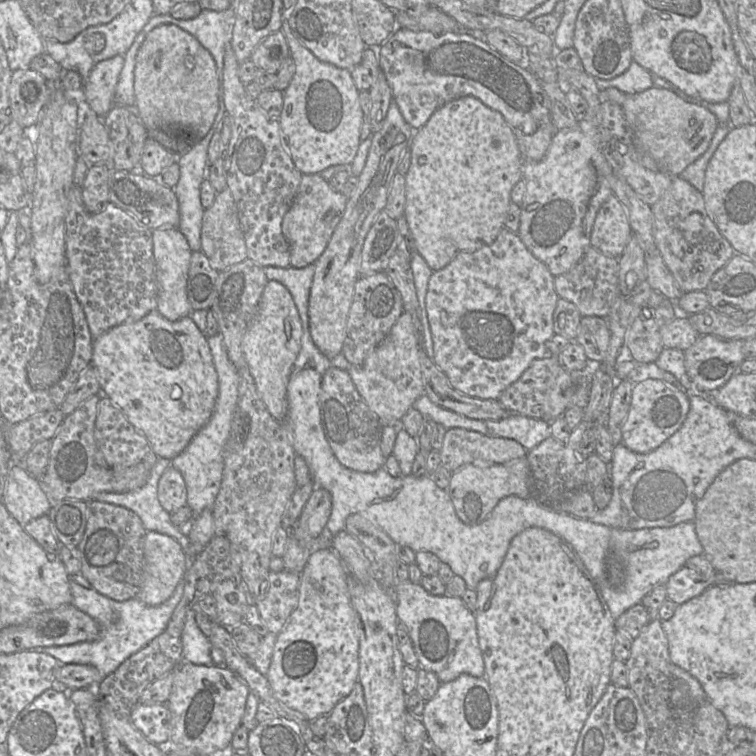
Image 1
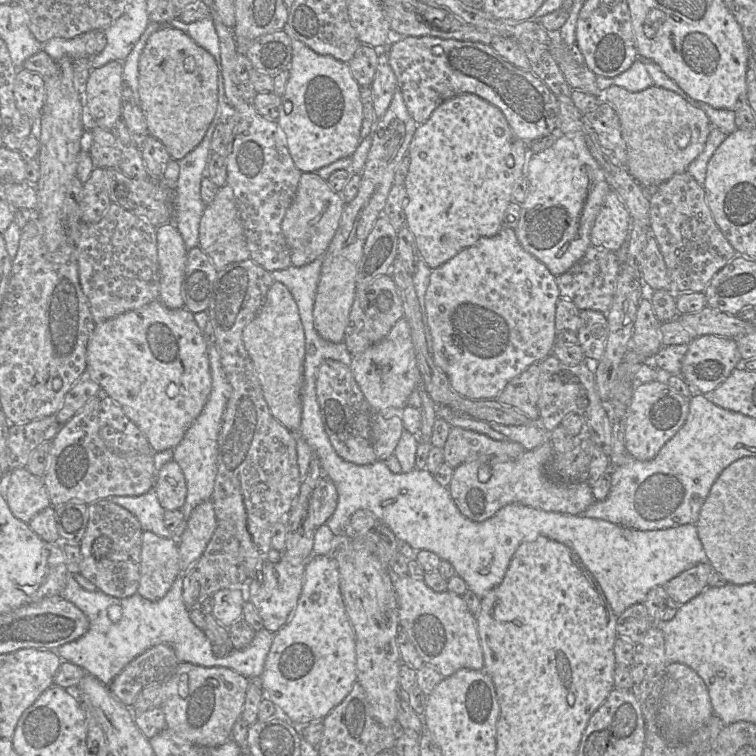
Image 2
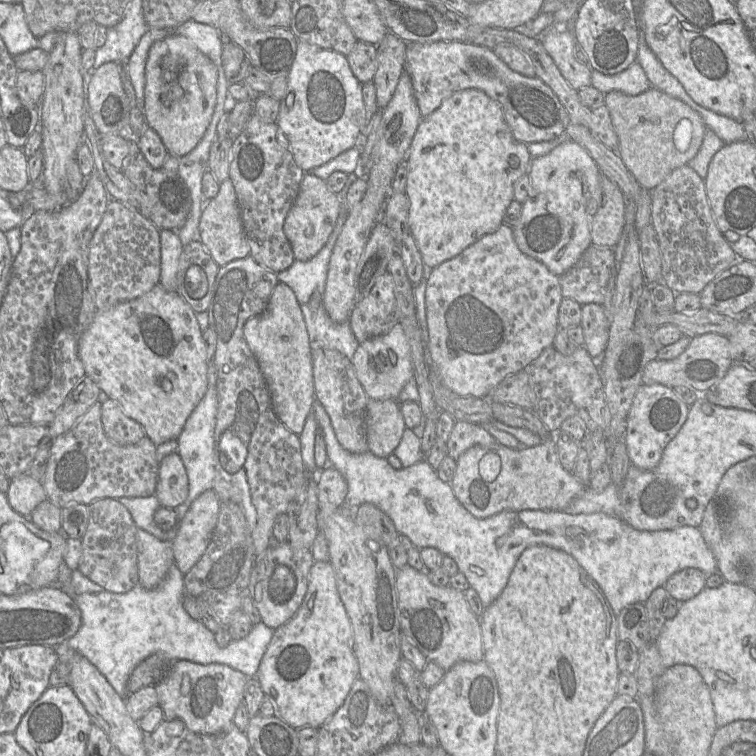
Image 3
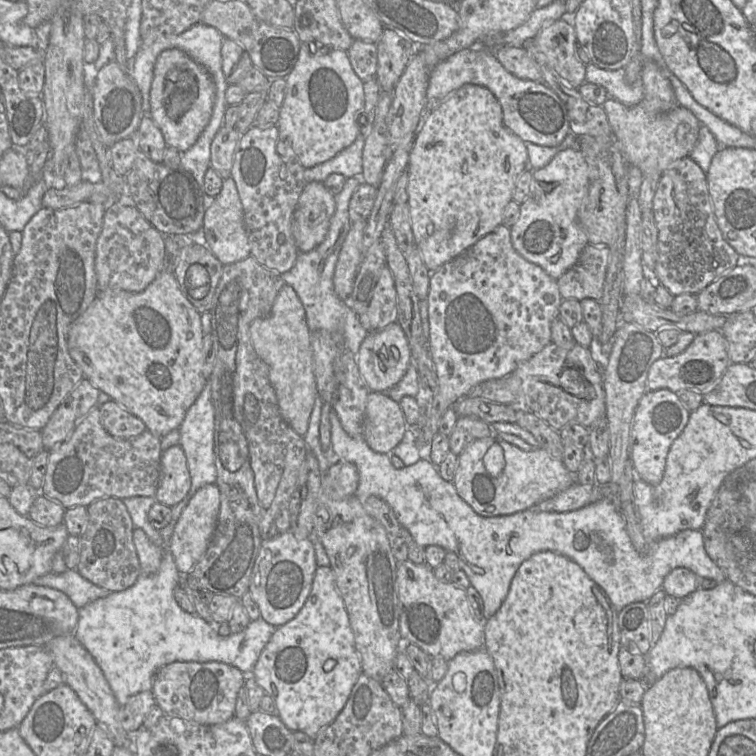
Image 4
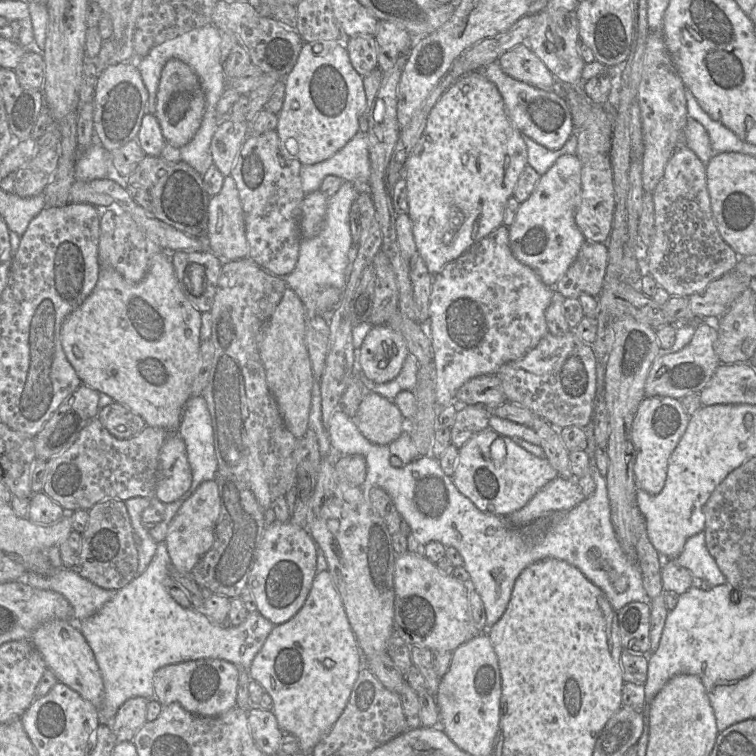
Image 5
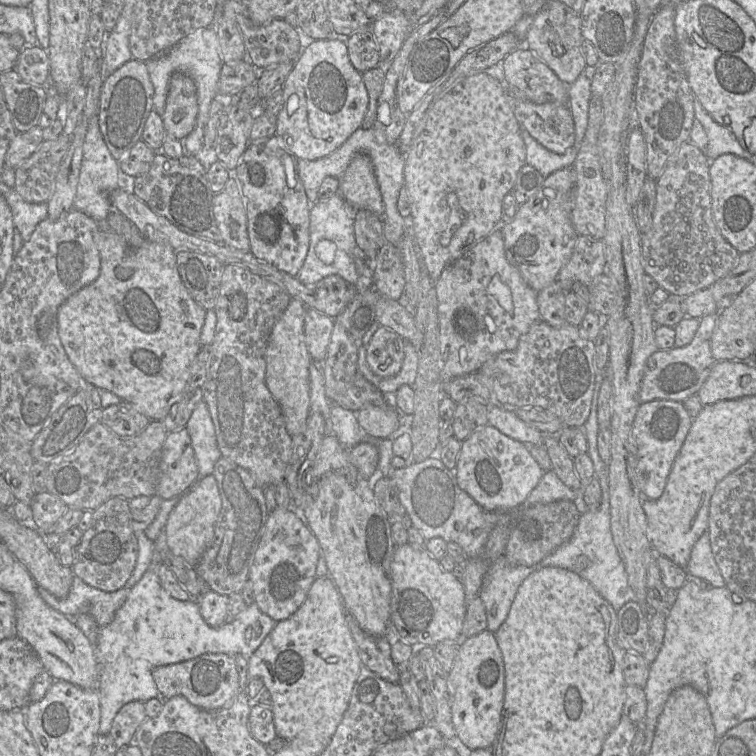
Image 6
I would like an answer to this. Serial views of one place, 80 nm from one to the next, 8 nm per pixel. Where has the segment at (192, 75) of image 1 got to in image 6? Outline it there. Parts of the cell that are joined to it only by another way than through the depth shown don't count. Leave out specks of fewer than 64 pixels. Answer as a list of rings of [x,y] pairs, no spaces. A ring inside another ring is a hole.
[[[186,74],[171,76],[162,122],[166,134],[184,140],[194,129],[198,114],[197,87]]]

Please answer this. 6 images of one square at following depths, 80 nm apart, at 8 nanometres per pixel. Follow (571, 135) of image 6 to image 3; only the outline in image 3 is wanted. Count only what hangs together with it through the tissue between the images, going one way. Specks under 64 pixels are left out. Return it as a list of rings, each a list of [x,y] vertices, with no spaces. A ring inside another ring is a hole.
[[[461,41],[407,43],[405,69],[412,82],[414,97],[423,118],[440,107],[454,93],[475,88],[497,101],[514,137],[526,144],[550,141],[565,134],[569,115],[558,97],[540,78],[511,70],[493,49]]]

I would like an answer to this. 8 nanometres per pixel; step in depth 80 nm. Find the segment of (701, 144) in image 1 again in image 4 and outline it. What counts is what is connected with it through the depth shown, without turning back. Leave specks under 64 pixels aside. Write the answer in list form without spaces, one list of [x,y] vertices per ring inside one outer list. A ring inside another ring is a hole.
[[[608,97],[602,106],[615,142],[628,164],[638,167],[643,176],[648,173],[662,175],[674,161],[690,156],[697,142],[701,123],[690,110],[681,105],[668,112],[648,112],[642,104],[626,106]]]

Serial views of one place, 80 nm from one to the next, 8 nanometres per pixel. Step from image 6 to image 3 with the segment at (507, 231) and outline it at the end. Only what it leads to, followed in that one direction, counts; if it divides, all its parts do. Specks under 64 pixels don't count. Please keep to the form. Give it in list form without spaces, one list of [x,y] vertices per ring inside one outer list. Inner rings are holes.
[[[568,139],[548,154],[532,158],[528,175],[530,194],[522,203],[517,224],[512,227],[514,238],[523,253],[561,276],[592,245],[590,221],[602,196],[602,173],[585,148]]]

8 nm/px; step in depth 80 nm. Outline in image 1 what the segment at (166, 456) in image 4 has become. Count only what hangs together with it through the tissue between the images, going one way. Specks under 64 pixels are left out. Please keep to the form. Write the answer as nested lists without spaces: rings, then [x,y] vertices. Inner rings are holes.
[[[171,465],[160,477],[158,500],[161,506],[170,514],[187,505],[185,480],[180,471]]]

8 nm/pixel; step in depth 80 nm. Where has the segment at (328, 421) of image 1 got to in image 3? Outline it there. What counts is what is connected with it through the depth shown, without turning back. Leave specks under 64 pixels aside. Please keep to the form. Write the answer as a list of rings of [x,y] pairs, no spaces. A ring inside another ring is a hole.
[[[316,349],[311,352],[315,396],[329,415],[337,440],[351,453],[360,454],[369,451],[367,442],[369,397],[357,378],[352,361],[337,350]]]

